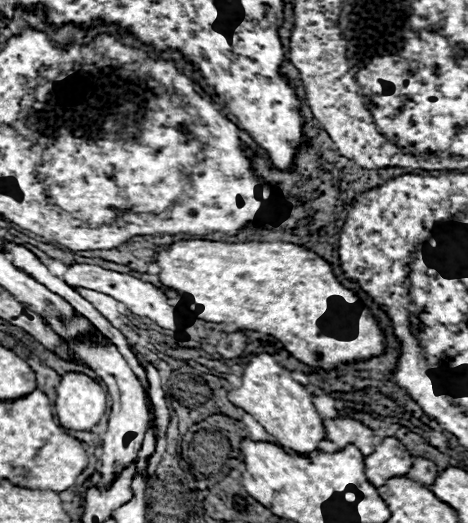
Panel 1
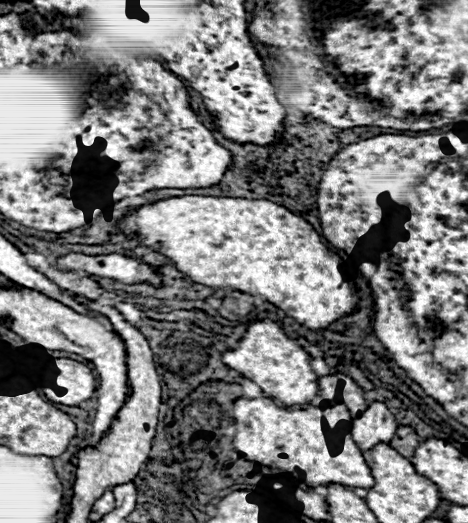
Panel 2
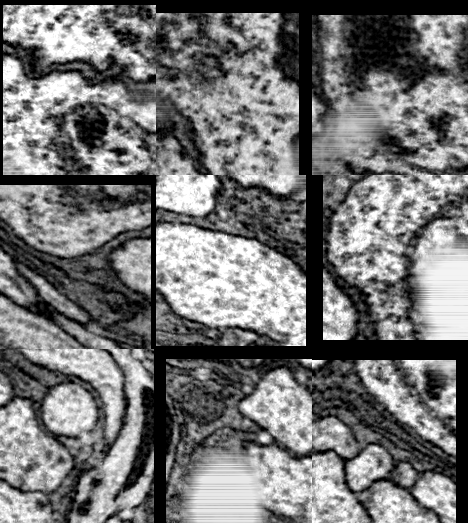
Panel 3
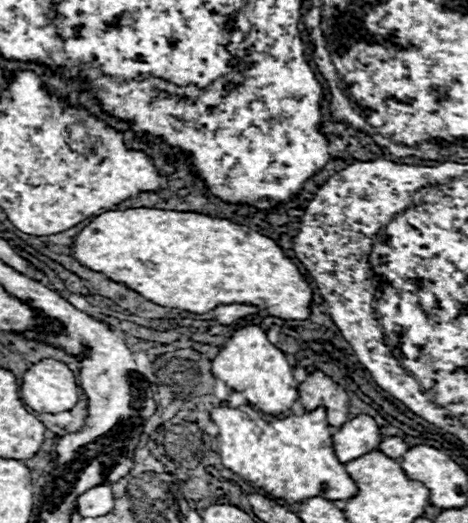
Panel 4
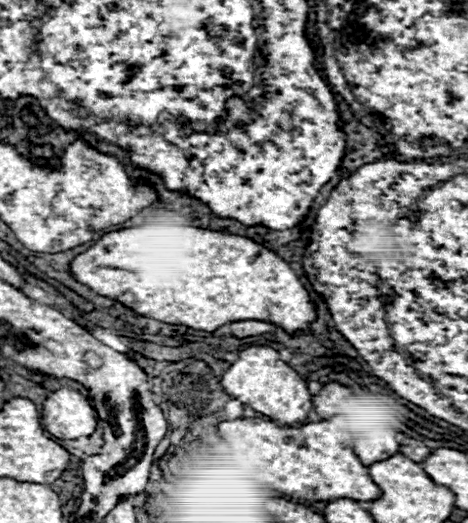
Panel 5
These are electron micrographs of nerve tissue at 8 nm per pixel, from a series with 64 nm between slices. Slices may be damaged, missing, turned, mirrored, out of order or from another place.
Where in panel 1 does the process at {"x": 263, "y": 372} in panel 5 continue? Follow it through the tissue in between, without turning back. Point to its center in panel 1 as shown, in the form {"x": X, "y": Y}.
{"x": 281, "y": 406}

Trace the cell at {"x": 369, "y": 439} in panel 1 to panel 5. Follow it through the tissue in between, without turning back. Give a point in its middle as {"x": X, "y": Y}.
{"x": 334, "y": 399}

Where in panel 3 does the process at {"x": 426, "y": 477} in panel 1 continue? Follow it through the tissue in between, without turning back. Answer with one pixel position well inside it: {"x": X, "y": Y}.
{"x": 406, "y": 477}

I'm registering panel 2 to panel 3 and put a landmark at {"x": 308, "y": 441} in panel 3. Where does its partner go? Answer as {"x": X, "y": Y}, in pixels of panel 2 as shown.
{"x": 295, "y": 393}

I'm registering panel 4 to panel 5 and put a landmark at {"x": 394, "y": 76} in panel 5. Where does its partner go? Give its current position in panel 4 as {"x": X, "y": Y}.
{"x": 390, "y": 77}

